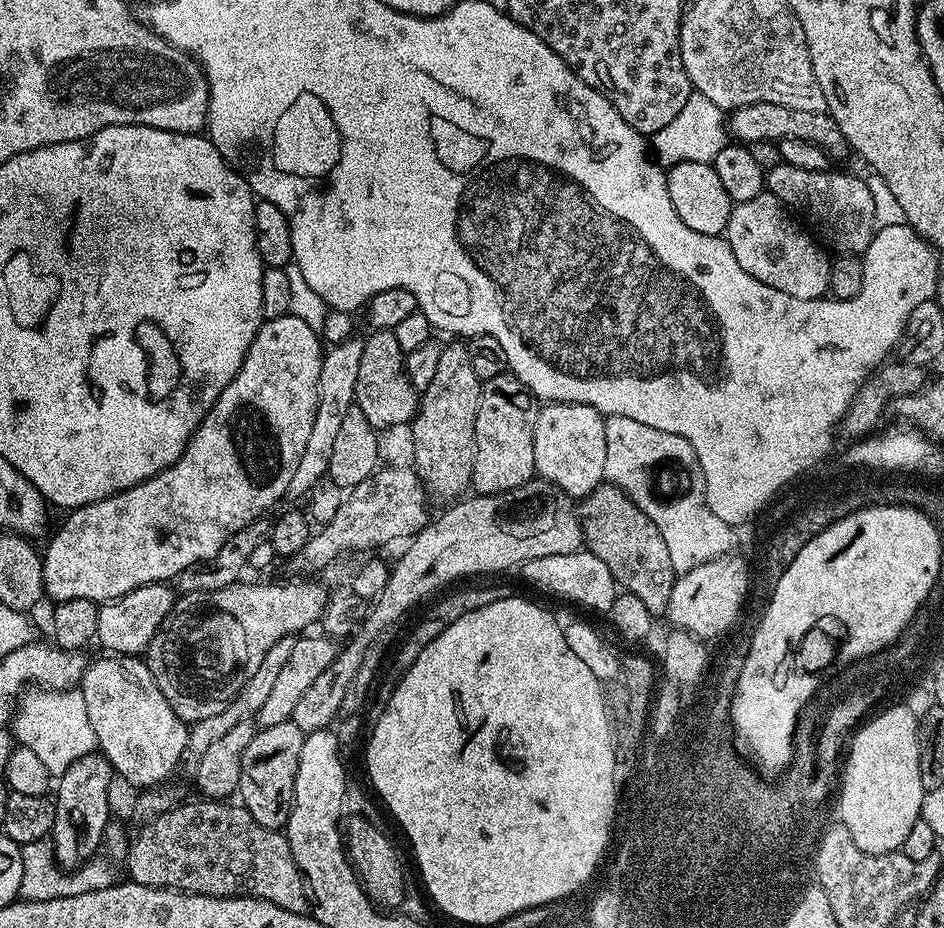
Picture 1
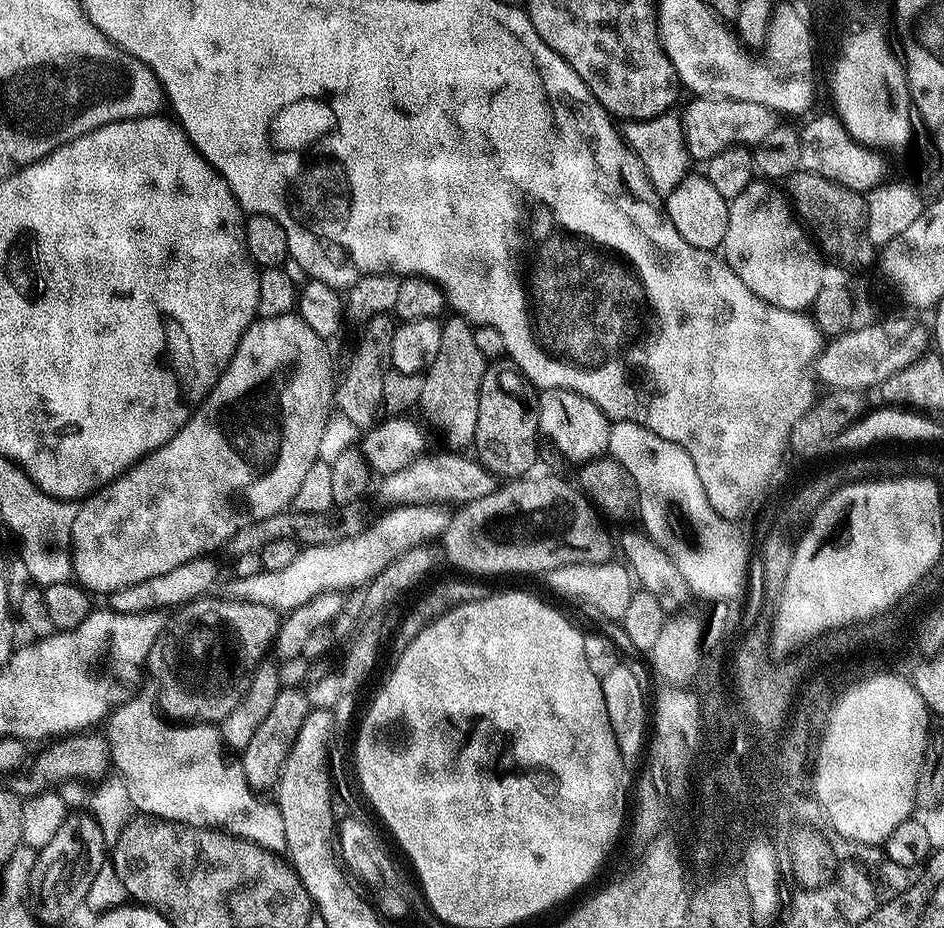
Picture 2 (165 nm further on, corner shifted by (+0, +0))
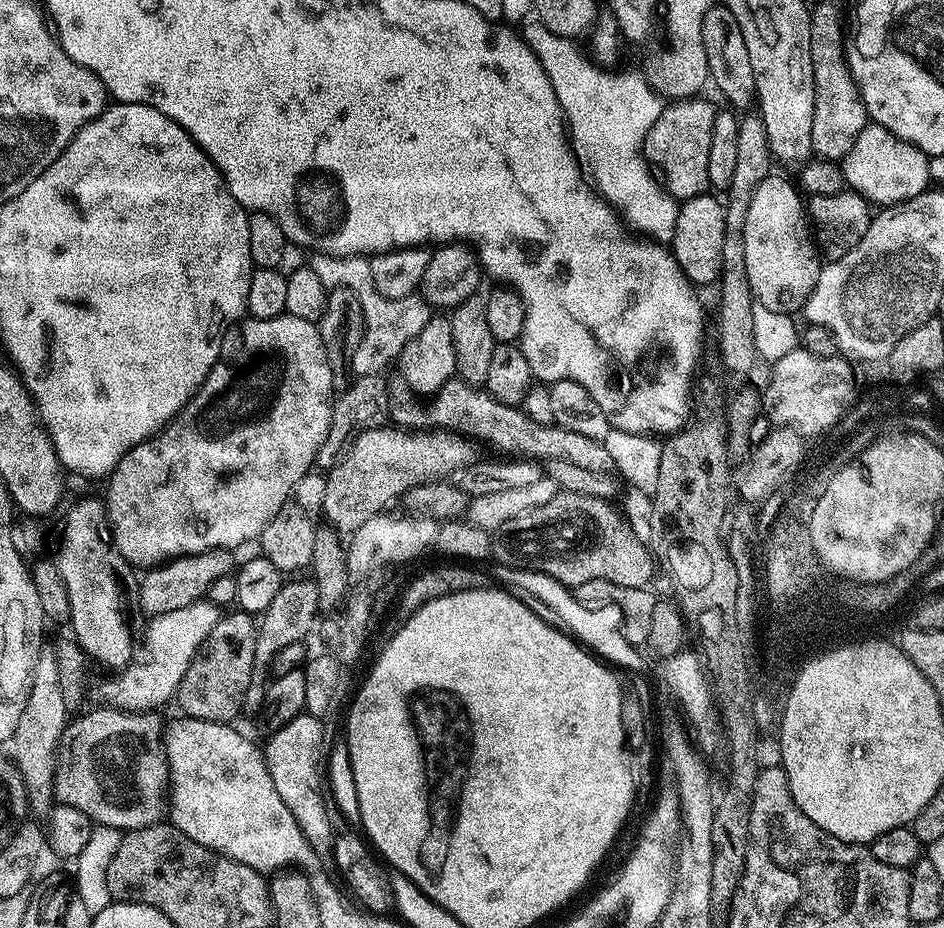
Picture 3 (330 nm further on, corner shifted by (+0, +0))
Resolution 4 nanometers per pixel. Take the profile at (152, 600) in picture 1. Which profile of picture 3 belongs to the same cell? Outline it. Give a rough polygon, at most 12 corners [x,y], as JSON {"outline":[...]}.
{"outline":[[227,548],[178,556],[140,580],[145,617],[205,599],[238,560]]}

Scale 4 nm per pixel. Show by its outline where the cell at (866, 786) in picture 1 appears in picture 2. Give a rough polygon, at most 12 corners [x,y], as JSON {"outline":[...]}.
{"outline":[[876,676],[830,714],[812,793],[883,845],[913,815],[920,697]]}

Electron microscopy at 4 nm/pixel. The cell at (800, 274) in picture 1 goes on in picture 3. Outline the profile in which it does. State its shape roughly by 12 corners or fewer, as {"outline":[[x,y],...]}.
{"outline":[[771,174],[746,213],[755,303],[803,309],[822,256],[797,185]]}

